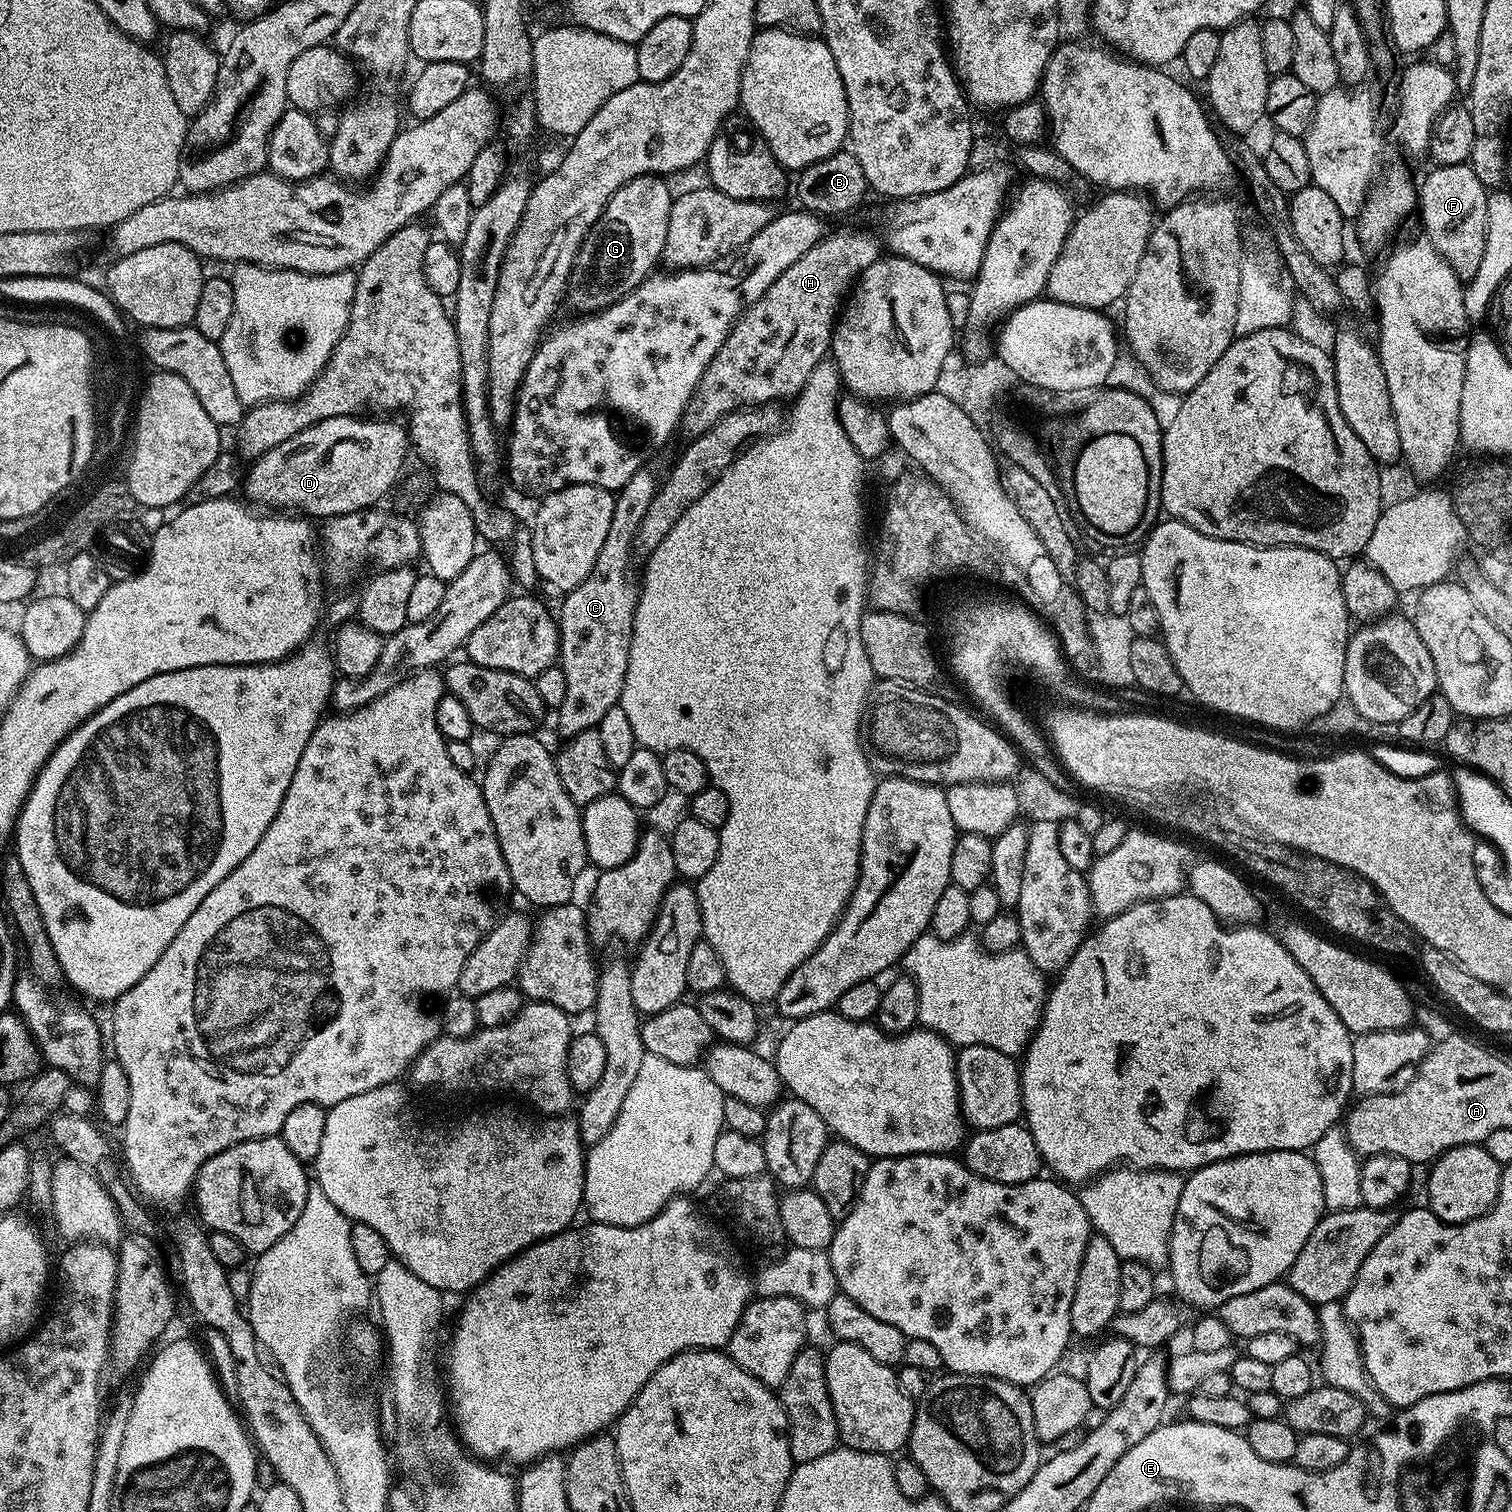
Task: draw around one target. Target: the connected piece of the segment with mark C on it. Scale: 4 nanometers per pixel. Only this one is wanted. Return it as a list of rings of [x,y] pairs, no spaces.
[[[647,467],[639,468],[616,493],[614,518],[610,518],[610,534],[598,550],[594,570],[577,588],[563,597],[558,611],[560,650],[558,667],[566,674],[566,698],[558,710],[560,732],[564,738],[595,729],[606,710],[617,707],[630,662],[630,642],[634,614],[640,597],[638,576],[632,573],[632,556],[636,531],[646,518],[646,508],[656,494],[657,481],[652,481]]]

